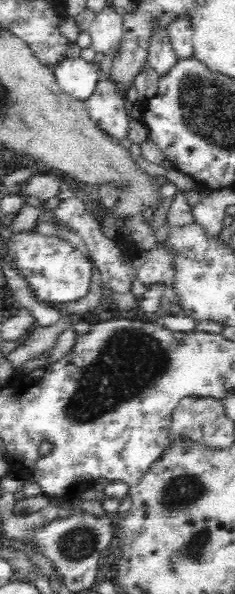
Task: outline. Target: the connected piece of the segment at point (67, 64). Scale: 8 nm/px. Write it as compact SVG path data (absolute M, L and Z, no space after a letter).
M78 57L59 61L55 77L64 94L84 102L95 91L98 81L102 78L102 72L99 65Z

